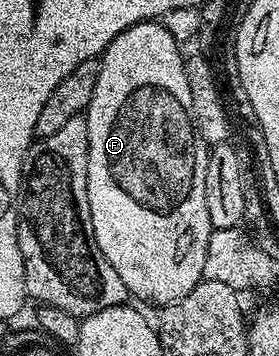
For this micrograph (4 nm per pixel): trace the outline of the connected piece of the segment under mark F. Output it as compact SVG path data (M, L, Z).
M160 20L140 21L138 25L127 27L101 54L99 60L99 79L95 79L95 95L91 95L89 108L83 116L87 123L87 139L89 140L89 158L87 159L87 203L91 207L91 227L95 235L95 243L99 251L115 267L115 275L123 279L125 292L130 298L138 297L141 301L150 301L156 307L164 307L173 301L183 299L187 291L191 291L203 279L203 259L207 259L207 243L214 228L211 215L207 215L207 159L210 146L197 132L197 124L193 121L193 96L191 87L187 87L186 58L181 57L182 46L165 29Z

